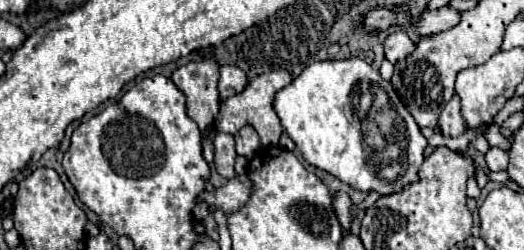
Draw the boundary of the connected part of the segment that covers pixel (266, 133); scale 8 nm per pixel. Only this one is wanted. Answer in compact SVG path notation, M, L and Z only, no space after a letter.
M270 71L270 73L262 73L254 79L250 79L242 93L236 93L234 97L228 97L226 101L222 101L220 111L218 111L216 129L236 135L240 127L252 125L256 129L256 133L260 135L262 147L278 145L278 139L282 135L282 125L280 125L278 115L272 109L272 99L274 99L274 93L280 91L282 87L286 87L290 81L292 81L292 75L288 71Z

